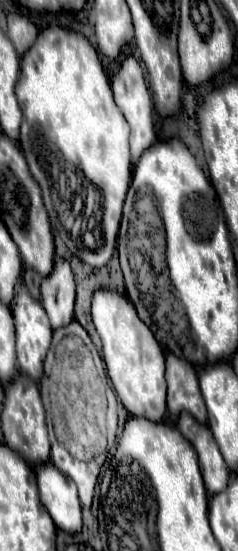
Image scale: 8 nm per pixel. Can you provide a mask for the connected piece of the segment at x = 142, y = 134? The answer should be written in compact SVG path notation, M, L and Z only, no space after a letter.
M127 54L117 70L117 74L113 76L113 94L117 96L115 102L119 106L119 110L123 112L123 116L127 118L129 126L131 126L131 158L133 162L139 160L139 156L151 148L151 144L155 142L155 122L153 122L153 114L155 114L155 104L153 104L153 96L151 96L151 88L147 84L145 72L143 72L143 64L139 58L135 58L133 54Z

